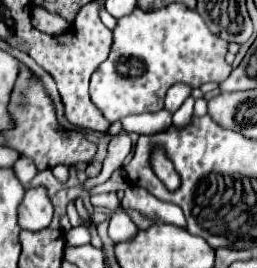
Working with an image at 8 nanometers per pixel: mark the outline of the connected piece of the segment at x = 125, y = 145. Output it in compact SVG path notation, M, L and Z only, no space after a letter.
M121 132L121 134L113 136L111 142L109 142L109 154L107 154L107 158L105 158L105 162L103 162L101 174L99 174L97 178L88 178L84 183L84 189L89 191L92 187L103 184L105 180L109 180L109 176L111 176L117 168L121 168L125 156L127 156L129 152L131 152L131 138L129 138L129 134L127 134L127 132Z

